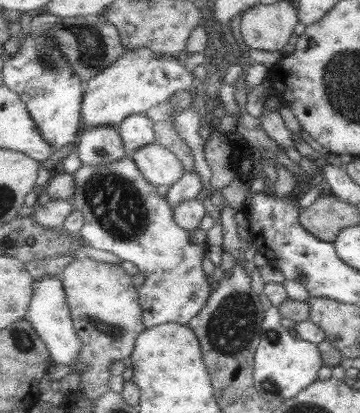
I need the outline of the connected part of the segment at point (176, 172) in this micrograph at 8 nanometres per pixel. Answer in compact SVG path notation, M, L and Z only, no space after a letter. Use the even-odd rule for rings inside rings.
M151 143L138 149L130 155L138 164L138 167L141 169L141 172L145 175L145 179L152 183L157 189L160 189L161 186L165 186L170 189L175 184L178 184L178 181L182 180L182 177L185 177L187 169L185 165L180 161L180 158L170 151L166 146L160 145L160 143Z

